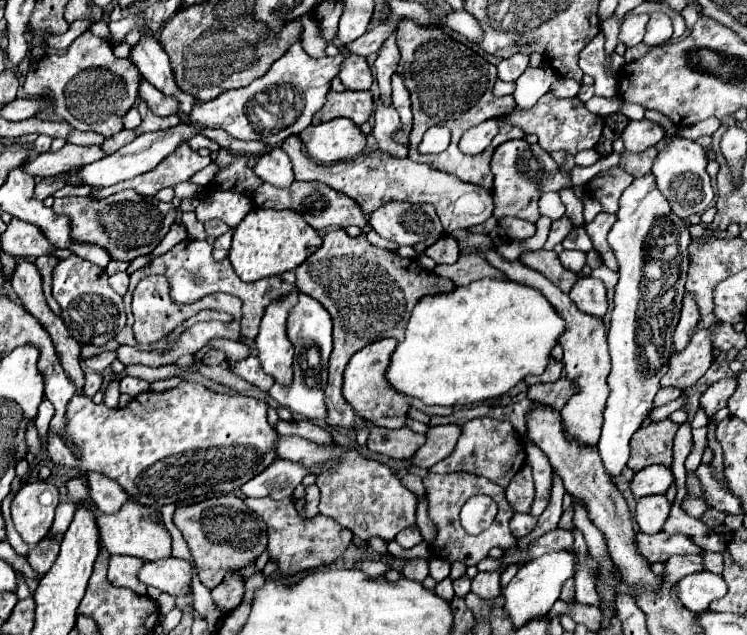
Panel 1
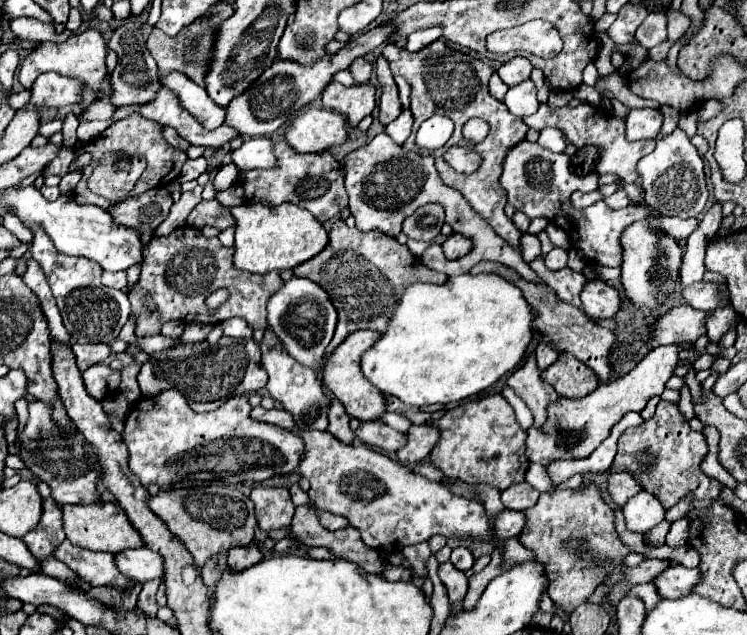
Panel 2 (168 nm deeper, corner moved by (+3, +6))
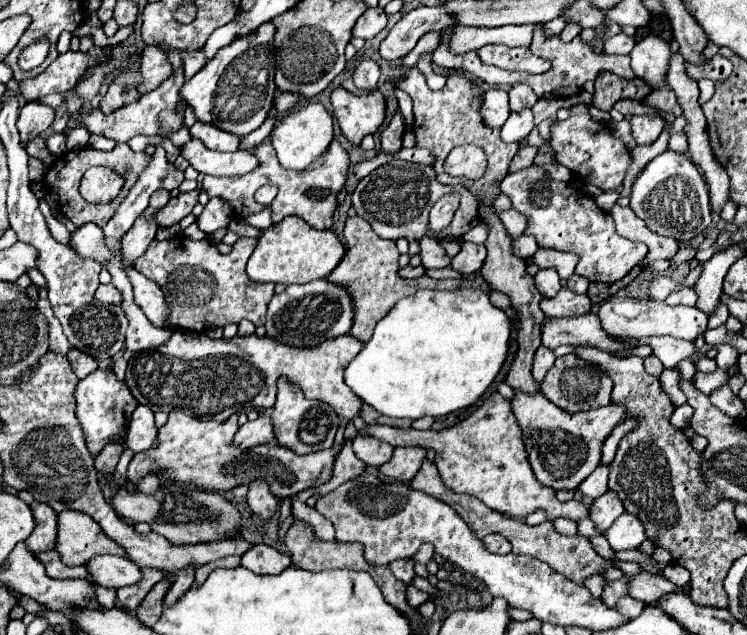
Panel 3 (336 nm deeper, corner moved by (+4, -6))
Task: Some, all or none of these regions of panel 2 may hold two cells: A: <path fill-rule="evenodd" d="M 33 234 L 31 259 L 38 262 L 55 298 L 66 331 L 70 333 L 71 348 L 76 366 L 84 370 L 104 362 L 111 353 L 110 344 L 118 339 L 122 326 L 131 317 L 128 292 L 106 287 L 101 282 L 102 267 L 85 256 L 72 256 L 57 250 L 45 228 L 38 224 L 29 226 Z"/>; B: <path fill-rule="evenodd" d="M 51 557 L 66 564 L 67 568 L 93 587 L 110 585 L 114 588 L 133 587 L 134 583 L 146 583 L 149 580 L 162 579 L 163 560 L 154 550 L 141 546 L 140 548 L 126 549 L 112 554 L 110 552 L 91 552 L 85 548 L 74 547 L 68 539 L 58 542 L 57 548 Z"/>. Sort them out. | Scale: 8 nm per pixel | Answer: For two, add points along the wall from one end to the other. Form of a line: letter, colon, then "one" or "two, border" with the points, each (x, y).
A: two, border (71, 345), (75, 342), (103, 342), (109, 345)
B: two, border (114, 554), (114, 565), (119, 571), (135, 582)

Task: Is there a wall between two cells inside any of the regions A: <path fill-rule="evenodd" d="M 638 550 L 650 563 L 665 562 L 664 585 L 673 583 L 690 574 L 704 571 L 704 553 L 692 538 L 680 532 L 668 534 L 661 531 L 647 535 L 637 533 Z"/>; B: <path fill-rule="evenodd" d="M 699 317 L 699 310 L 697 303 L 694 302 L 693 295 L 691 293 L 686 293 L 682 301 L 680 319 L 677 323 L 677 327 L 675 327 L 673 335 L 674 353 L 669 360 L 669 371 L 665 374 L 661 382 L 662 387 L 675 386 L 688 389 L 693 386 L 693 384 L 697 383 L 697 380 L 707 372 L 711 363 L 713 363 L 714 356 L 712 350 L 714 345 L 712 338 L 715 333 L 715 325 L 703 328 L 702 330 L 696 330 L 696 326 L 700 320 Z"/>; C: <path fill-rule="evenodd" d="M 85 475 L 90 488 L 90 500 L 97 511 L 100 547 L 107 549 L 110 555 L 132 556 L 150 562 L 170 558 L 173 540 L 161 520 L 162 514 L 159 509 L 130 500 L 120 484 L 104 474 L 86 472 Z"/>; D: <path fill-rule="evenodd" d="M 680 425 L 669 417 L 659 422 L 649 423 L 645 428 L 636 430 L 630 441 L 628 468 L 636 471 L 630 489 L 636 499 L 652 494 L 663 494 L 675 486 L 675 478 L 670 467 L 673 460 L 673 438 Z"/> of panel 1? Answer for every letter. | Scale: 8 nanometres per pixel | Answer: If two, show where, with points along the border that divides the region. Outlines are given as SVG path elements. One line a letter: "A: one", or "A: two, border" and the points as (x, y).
A: two, border (702, 552), (674, 554), (664, 561)
B: two, border (696, 330), (688, 344), (679, 352), (674, 353)
C: two, border (129, 500), (114, 513), (97, 513)
D: two, border (669, 467), (662, 464), (650, 464), (636, 471)

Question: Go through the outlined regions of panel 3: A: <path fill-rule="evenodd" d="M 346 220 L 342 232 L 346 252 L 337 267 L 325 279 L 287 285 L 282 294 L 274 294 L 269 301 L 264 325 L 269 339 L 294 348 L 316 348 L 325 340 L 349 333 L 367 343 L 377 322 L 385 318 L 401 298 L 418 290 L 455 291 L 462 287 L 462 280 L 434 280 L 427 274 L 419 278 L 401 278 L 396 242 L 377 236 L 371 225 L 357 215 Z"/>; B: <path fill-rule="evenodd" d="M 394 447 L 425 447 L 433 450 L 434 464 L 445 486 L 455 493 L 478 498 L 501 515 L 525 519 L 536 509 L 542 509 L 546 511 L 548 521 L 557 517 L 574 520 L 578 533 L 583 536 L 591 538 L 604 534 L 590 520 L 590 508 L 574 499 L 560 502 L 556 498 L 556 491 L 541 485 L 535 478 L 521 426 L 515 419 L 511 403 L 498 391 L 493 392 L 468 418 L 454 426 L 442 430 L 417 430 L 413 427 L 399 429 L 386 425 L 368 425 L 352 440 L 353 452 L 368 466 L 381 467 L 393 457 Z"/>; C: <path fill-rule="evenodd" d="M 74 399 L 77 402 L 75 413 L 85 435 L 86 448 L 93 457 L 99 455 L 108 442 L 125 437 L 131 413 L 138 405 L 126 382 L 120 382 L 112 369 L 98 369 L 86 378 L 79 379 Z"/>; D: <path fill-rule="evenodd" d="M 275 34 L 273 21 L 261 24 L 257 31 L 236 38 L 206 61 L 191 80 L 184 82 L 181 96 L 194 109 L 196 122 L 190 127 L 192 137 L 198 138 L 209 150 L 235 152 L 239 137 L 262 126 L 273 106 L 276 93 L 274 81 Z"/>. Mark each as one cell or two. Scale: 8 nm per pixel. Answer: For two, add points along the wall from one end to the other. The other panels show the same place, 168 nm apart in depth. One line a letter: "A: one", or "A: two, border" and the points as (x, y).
A: two, border (325, 279), (341, 287), (350, 298), (353, 316), (349, 332)
B: two, border (361, 432), (377, 437), (393, 447)
C: one
D: two, border (196, 120), (200, 119), (203, 122), (210, 122), (221, 130), (233, 133), (238, 137)

